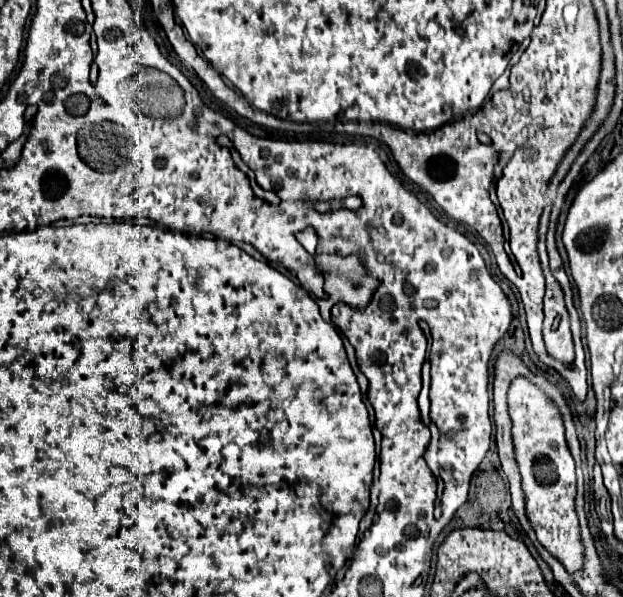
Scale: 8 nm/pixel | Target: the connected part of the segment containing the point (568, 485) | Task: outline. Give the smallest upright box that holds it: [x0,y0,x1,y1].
[507,377,585,573]

